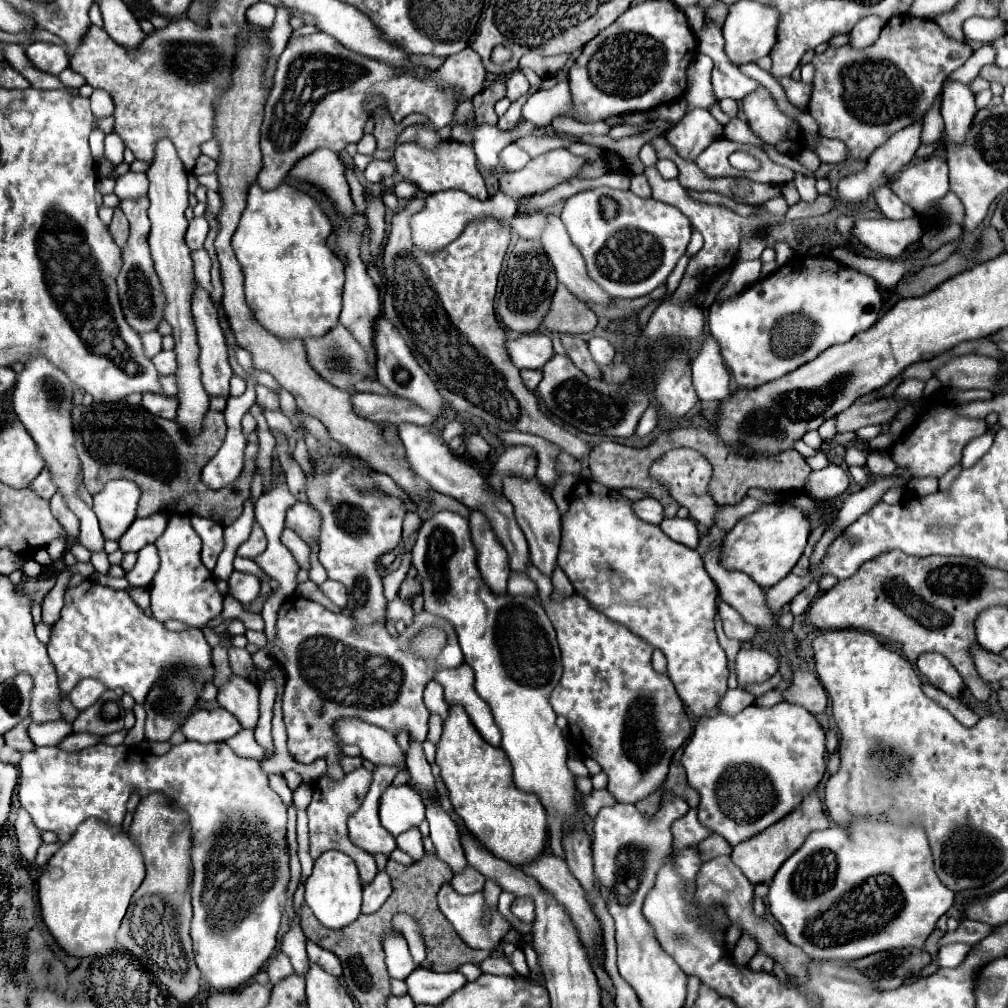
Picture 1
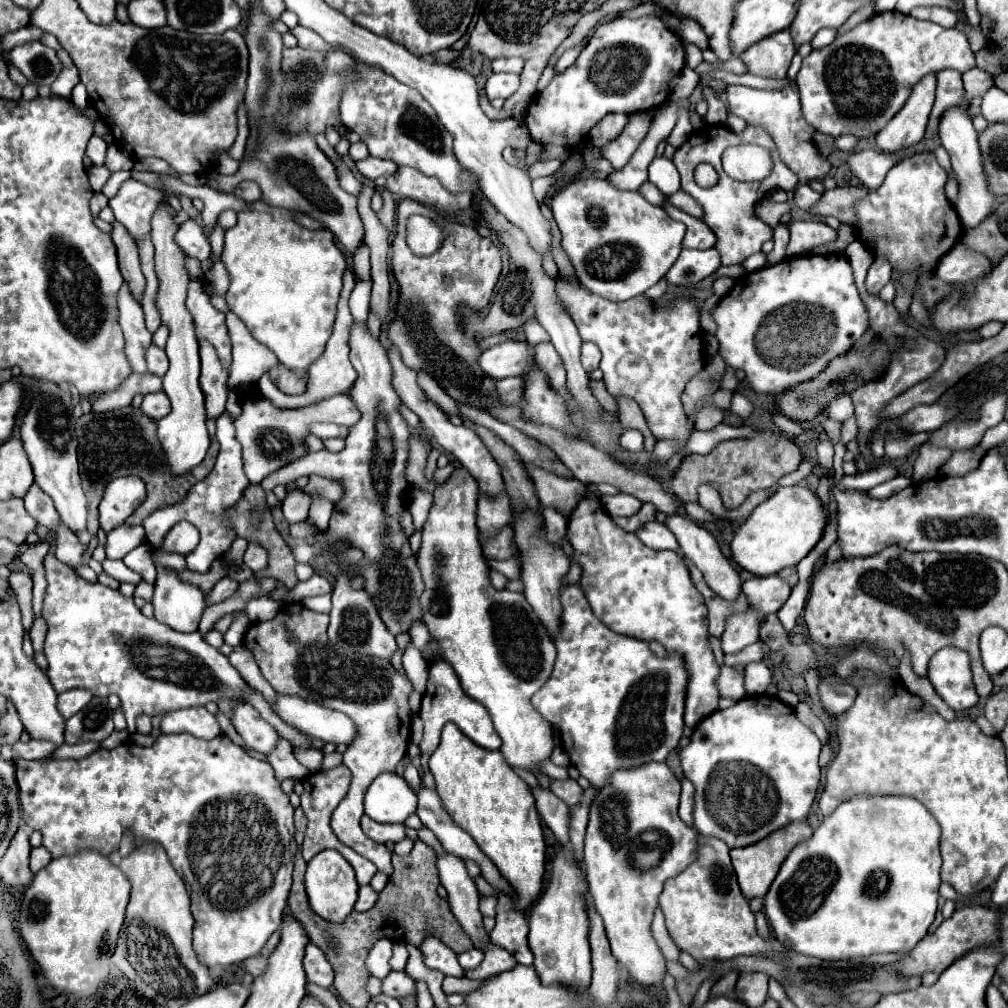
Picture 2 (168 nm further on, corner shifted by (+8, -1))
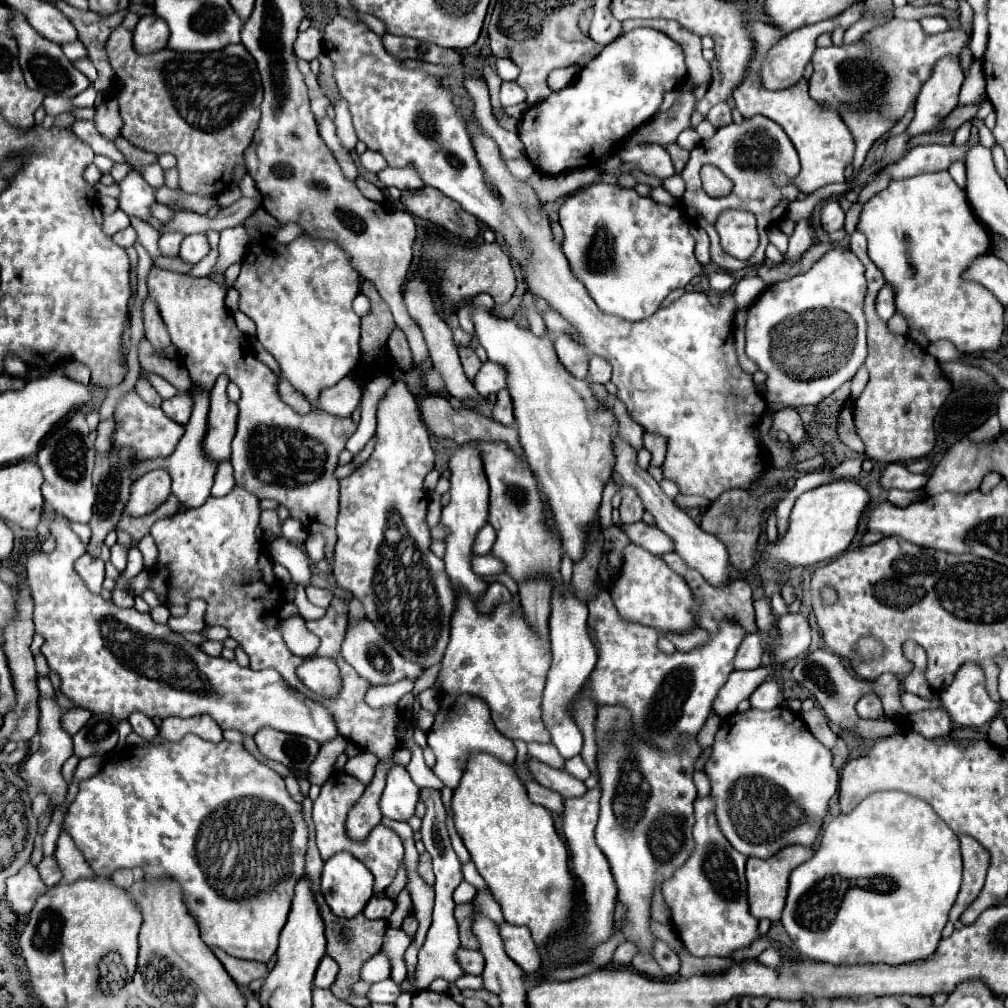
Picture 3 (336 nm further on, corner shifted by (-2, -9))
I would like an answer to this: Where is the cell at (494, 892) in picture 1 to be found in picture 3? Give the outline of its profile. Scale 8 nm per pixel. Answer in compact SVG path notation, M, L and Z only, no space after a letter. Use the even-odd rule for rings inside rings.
M462 975L458 977L458 981L454 981L456 989L482 989L482 979L474 977L474 975Z

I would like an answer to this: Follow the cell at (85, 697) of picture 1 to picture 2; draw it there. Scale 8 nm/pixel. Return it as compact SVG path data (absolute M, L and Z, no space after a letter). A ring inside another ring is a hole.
M70 689L58 695L58 709L68 719L76 715L84 705L88 705L92 699L92 693L88 689Z

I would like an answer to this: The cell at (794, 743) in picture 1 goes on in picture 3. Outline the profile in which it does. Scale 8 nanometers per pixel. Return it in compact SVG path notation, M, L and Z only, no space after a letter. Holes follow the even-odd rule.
M786 707L772 711L748 709L734 713L722 721L712 745L712 757L704 771L712 781L712 797L716 799L716 817L724 837L746 857L768 859L788 845L812 847L816 841L828 803L838 791L838 771L832 767L832 753L824 747L802 721L800 715Z

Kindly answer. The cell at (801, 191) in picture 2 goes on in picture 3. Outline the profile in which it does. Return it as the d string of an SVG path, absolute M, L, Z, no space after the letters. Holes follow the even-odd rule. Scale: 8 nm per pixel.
M828 201L824 203L822 207L822 227L824 231L832 233L832 231L838 231L844 227L844 211L842 207L836 203L836 201Z

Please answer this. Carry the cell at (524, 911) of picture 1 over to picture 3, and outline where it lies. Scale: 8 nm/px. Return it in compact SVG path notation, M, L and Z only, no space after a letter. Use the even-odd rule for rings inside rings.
M504 921L498 925L498 931L500 931L500 937L504 941L504 951L508 953L508 957L518 967L522 967L522 971L526 975L536 973L540 967L540 953L532 941L530 929L516 927L516 925L510 925Z

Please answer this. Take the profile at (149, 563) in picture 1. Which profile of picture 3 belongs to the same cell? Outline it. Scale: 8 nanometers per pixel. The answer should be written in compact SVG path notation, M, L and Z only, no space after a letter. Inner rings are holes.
M132 545L130 553L128 553L128 567L126 567L124 573L126 573L128 577L134 577L134 575L138 575L142 569L144 569L142 553L137 545Z

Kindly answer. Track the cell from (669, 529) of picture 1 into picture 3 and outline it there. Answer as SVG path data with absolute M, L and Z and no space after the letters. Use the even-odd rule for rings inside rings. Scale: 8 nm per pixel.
M644 521L622 525L622 531L630 537L630 541L642 549L646 549L652 555L664 555L674 551L674 543L666 533L662 533L654 525L646 525Z

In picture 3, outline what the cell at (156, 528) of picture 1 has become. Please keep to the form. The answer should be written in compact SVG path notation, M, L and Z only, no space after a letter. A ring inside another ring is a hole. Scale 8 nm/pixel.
M114 545L110 551L112 551L110 561L112 561L112 563L114 563L114 567L122 573L122 571L126 569L126 551L124 551L120 545Z

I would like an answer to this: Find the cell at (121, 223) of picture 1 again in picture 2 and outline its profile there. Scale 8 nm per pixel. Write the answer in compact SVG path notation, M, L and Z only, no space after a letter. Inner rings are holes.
M118 221L112 223L112 241L118 249L118 267L124 277L124 281L130 285L130 291L138 297L144 291L146 279L140 271L140 257L138 257L138 245L130 237L130 233L120 225Z

